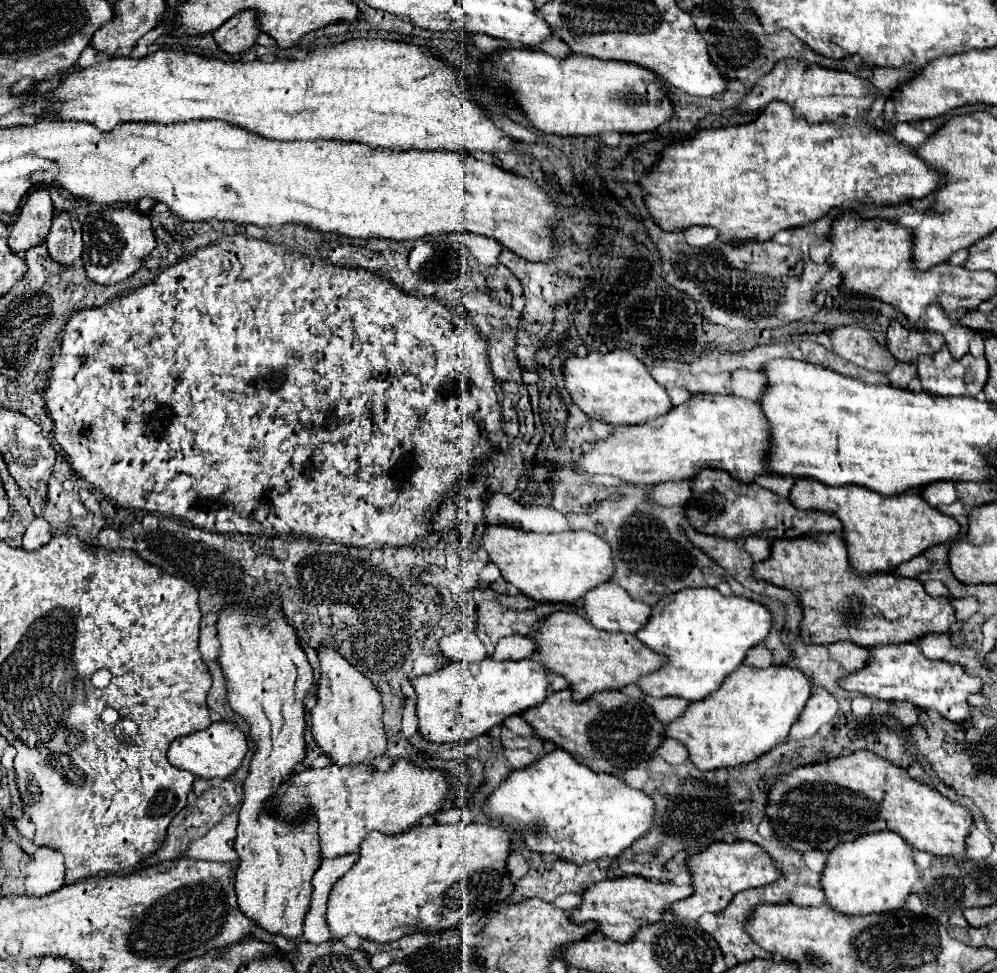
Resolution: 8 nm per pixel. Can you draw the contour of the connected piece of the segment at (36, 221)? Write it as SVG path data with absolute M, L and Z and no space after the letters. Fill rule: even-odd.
M39 188L29 194L19 218L11 226L9 248L13 252L25 252L43 242L49 234L53 218L53 204L47 190Z

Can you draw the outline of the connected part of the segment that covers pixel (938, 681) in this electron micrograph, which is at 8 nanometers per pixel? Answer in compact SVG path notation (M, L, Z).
M913 642L873 646L869 650L867 664L861 670L841 678L837 684L847 692L859 692L879 700L905 700L925 710L937 710L951 722L963 722L969 718L971 706L967 704L967 694L977 694L981 690L979 678L965 674L959 664L925 658Z

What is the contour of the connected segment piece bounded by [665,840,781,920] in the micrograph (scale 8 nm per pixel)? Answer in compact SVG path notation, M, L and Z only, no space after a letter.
M737 840L731 844L725 844L725 842L711 844L709 848L705 848L703 852L691 856L687 860L687 870L691 872L693 894L689 898L673 902L673 904L669 904L669 908L665 908L665 912L673 914L677 918L685 918L685 920L697 920L703 912L719 914L737 892L771 884L781 876L779 868L775 868L769 854L761 846L757 846L753 842L745 842L745 840Z

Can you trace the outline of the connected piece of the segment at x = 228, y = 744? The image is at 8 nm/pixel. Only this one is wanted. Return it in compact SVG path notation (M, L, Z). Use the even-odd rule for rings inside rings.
M219 720L211 722L205 730L173 740L167 750L167 760L175 768L189 770L199 778L229 778L241 766L247 752L249 752L247 736L237 728L237 724L233 720Z

